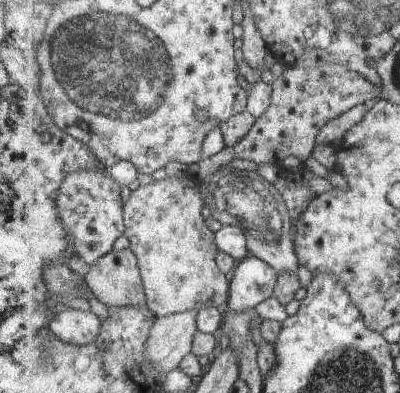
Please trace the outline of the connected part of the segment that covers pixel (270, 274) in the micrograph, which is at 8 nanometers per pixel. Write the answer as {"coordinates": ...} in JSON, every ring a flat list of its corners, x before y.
{"coordinates":[[249,254,231,276,230,298,224,308,233,312,253,311,257,304,274,296,279,274,260,257]]}

